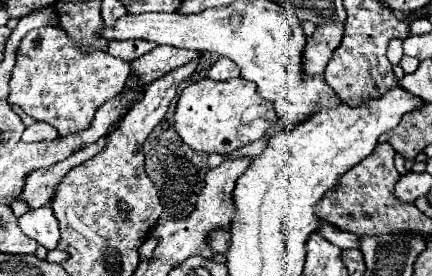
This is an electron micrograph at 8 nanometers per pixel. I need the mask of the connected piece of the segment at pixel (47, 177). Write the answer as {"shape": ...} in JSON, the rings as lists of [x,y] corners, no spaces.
{"shape":[[[118,122],[108,130],[108,134],[104,138],[100,138],[96,144],[88,144],[80,150],[76,150],[72,156],[68,156],[66,160],[58,162],[58,164],[52,164],[48,168],[40,168],[36,172],[32,172],[26,180],[26,186],[24,186],[24,192],[22,192],[22,198],[26,200],[26,204],[30,208],[40,208],[40,206],[48,206],[50,204],[50,198],[54,196],[56,192],[56,186],[62,182],[62,178],[76,166],[84,164],[86,160],[90,160],[92,156],[96,156],[100,150],[104,150],[106,146],[106,140],[108,136],[118,128]]]}

